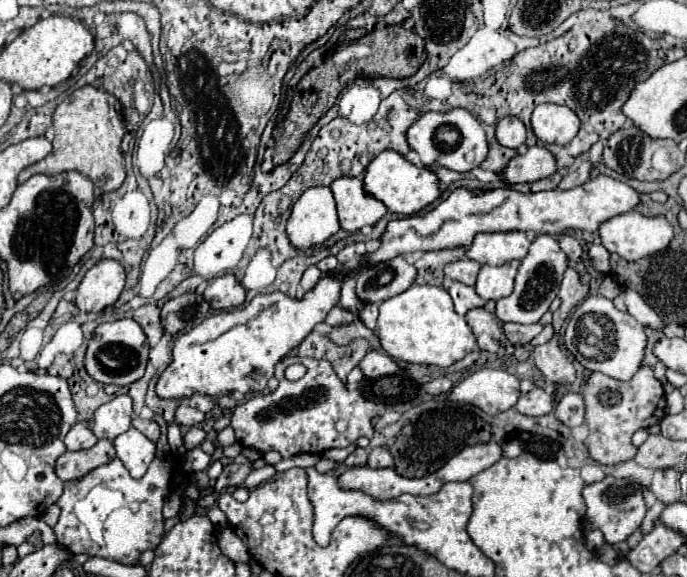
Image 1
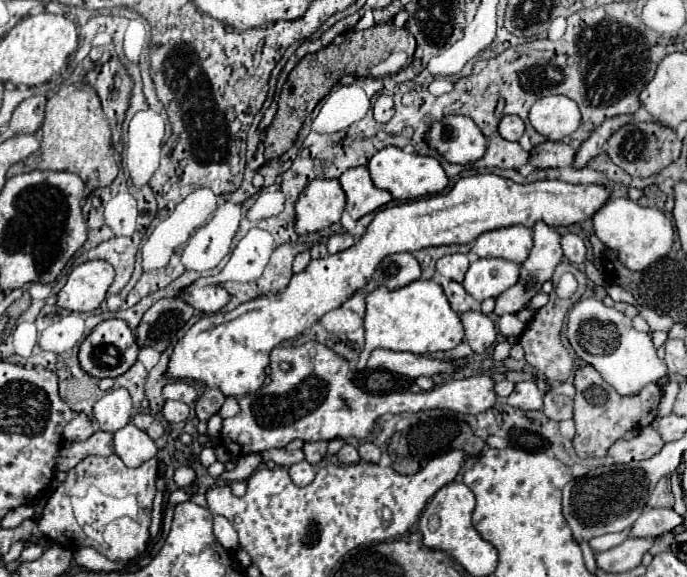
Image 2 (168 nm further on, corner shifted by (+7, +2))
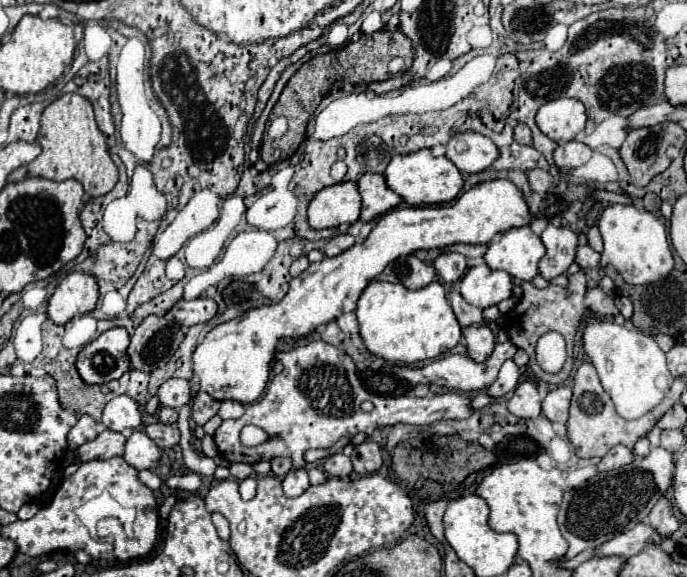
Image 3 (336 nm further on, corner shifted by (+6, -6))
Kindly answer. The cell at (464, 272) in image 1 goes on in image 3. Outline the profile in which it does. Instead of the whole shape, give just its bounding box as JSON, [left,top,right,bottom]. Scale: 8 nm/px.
[434,252,466,284]

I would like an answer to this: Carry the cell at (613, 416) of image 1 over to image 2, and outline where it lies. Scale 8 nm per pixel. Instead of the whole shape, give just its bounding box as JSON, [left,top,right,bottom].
[573,366,657,458]

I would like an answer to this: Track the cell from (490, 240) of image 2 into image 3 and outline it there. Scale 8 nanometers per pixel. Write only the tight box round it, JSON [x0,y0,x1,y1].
[484,226,546,280]

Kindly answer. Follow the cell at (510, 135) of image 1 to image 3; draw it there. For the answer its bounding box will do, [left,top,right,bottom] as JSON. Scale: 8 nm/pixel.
[514,124,532,144]

